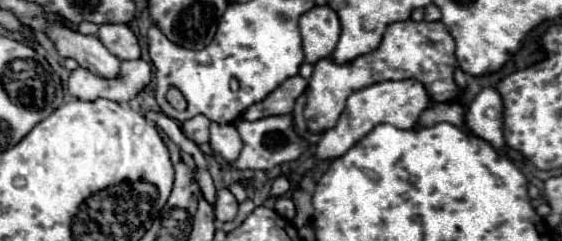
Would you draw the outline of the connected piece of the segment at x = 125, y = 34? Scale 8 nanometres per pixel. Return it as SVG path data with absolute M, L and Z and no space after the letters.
M101 24L97 38L119 60L137 60L137 58L141 58L139 42L137 42L133 30L127 24Z

